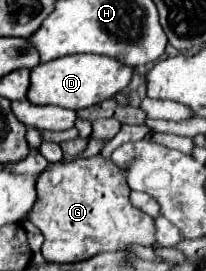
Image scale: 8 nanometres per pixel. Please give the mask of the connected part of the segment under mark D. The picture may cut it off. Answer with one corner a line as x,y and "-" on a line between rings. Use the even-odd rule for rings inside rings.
74,54
40,63
32,69
32,89
28,89
28,99
34,105
58,105
64,109
84,109
112,99
132,81
134,69
120,63
118,59
96,54

